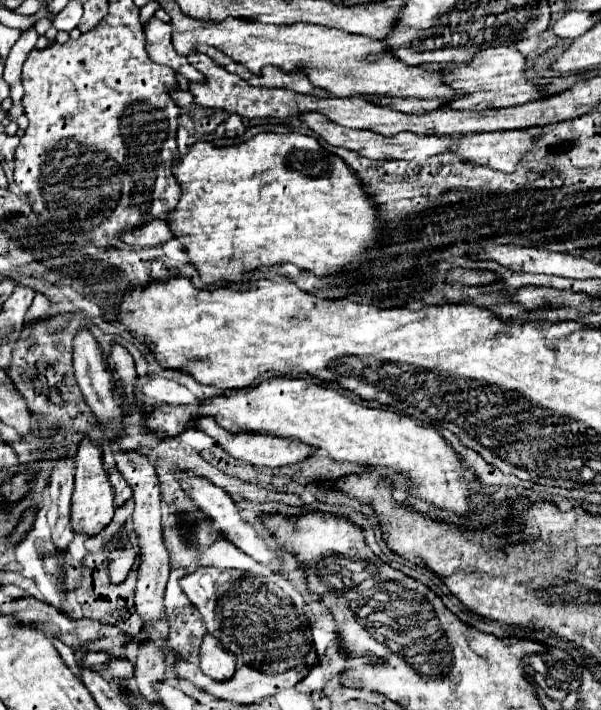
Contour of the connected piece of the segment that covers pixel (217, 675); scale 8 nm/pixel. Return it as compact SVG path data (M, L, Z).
M209 633L203 637L199 659L201 671L215 681L227 681L235 671L235 657L223 647L219 639Z

